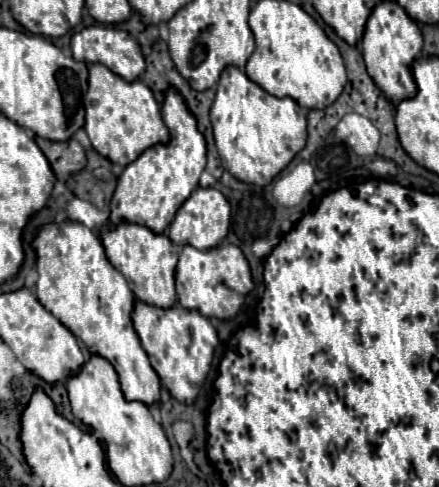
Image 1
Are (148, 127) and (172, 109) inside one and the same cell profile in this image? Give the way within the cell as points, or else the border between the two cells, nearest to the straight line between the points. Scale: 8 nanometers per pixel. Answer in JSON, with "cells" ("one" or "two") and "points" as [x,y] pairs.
{"cells":"two","points":[[120,169],[128,166],[131,162],[135,162],[145,150],[157,144],[167,144],[169,142],[169,129],[165,126],[161,105]]}

